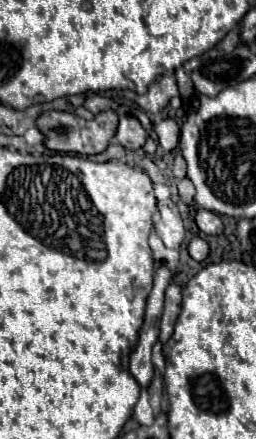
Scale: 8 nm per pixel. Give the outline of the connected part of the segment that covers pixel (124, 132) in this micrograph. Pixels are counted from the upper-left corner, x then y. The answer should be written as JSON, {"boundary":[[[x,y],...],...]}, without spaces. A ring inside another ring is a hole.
{"boundary":[[[123,115],[119,119],[119,127],[117,127],[117,135],[115,137],[125,149],[135,151],[135,149],[141,149],[145,145],[149,133],[143,129],[139,119],[135,119],[133,115]]]}

